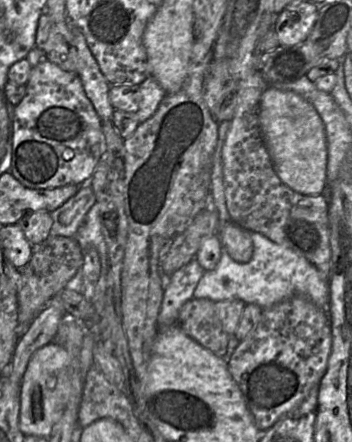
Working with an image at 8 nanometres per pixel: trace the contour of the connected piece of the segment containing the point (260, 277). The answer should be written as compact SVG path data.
M253 231L247 233L254 247L251 260L247 263L234 261L221 243L221 258L217 267L205 271L193 298L207 298L215 303L240 299L246 304L254 303L265 309L287 298L304 296L317 306L327 309L330 298L328 276L292 249L271 241L263 234Z

